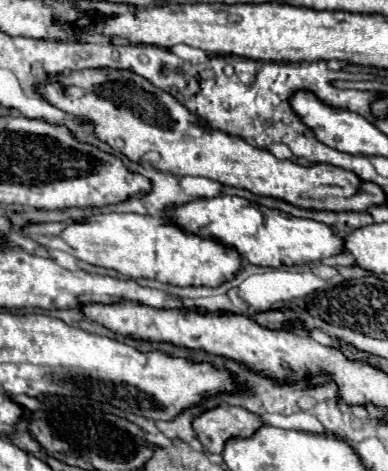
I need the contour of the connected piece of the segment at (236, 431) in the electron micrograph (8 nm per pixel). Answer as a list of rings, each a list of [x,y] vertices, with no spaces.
[[[220,405],[204,411],[192,421],[192,429],[198,441],[210,453],[222,453],[224,443],[230,437],[250,437],[260,427],[260,421],[254,413],[244,407]]]

